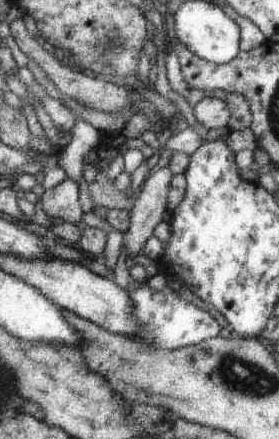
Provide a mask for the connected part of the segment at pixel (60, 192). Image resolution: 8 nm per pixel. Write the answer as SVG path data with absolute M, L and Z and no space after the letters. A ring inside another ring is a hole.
M64 179L62 183L44 190L42 199L42 209L51 219L58 217L71 224L83 221L82 203L80 203L79 182L71 179Z

